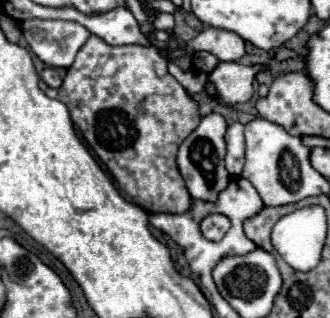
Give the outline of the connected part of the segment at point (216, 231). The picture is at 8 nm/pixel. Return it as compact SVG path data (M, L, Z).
M209 214L201 220L201 232L207 240L221 240L231 228L231 222L223 214Z

